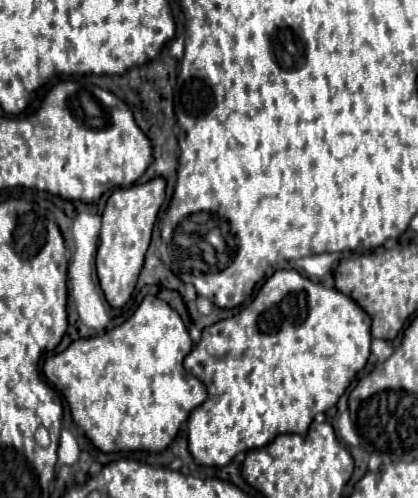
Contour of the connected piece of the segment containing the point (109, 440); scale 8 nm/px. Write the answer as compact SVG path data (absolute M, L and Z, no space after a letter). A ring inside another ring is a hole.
M146 296L132 318L122 326L96 338L74 340L64 352L50 356L44 362L44 374L64 394L74 422L84 428L86 436L102 452L164 452L174 442L180 426L188 420L192 410L208 398L204 384L184 370L184 358L192 348L194 342L180 316L164 300Z

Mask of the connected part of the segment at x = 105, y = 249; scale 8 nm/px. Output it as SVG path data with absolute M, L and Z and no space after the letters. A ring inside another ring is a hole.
M154 178L146 184L134 184L128 188L118 188L110 194L104 214L102 214L102 230L100 230L100 248L96 254L96 272L100 280L100 288L112 308L122 308L136 288L140 270L144 266L144 256L150 244L150 236L164 204L164 178Z

